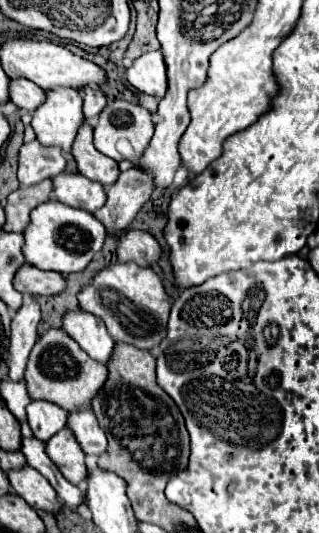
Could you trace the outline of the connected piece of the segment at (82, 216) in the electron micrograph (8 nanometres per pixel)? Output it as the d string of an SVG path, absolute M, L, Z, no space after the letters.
M48 201L38 205L32 211L32 221L24 229L24 257L26 263L44 269L44 271L58 271L62 275L82 271L104 245L106 229L104 225L92 215L80 209L72 209L68 205L60 205L60 201Z

